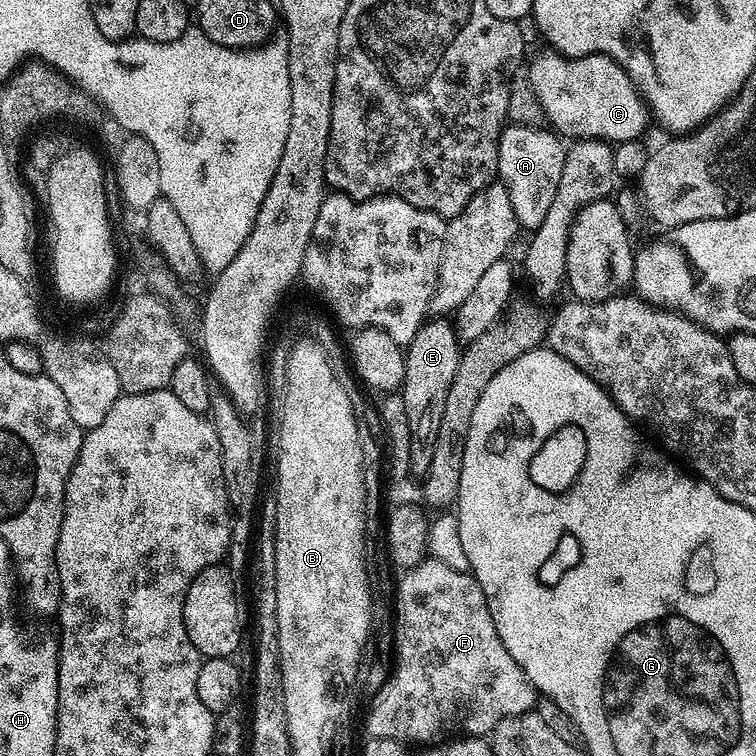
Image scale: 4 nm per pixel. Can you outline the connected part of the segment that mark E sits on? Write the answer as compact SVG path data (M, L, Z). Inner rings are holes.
M444 318L429 319L406 345L402 395L406 402L406 418L410 418L410 469L417 472L417 477L428 474L434 442L438 439L438 426L446 407L446 394L454 382L454 370L458 370L461 351L455 327Z

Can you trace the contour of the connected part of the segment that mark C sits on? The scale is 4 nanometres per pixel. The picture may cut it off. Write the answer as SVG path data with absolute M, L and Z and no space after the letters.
M547 50L541 56L536 56L530 63L527 65L526 71L528 74L528 82L531 84L534 94L538 98L538 102L542 106L544 111L545 119L547 123L551 125L553 129L561 137L564 138L601 138L609 142L621 142L621 141L637 141L640 135L644 132L644 126L650 122L650 113L649 109L645 104L644 99L642 98L640 92L637 91L637 86L635 82L628 76L626 70L618 64L618 62L612 60L608 56L603 56L599 54L565 54L555 50Z

